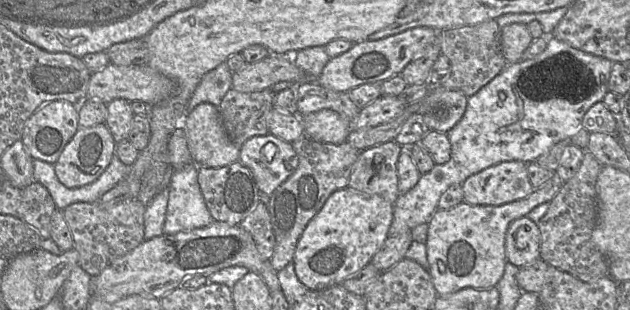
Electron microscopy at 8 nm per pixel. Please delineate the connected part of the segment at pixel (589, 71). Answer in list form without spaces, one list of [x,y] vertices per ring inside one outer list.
[[[548,36],[544,51],[535,57],[507,64],[490,82],[468,97],[466,111],[461,120],[447,132],[451,144],[450,159],[443,164],[435,164],[427,173],[421,174],[417,184],[404,194],[400,194],[393,207],[393,219],[388,236],[411,231],[413,240],[426,243],[428,221],[438,209],[441,195],[454,184],[462,184],[469,176],[503,161],[519,160],[525,163],[547,152],[554,144],[569,140],[582,128],[582,118],[596,102],[602,101],[608,91],[608,80],[614,62],[579,49]]]

